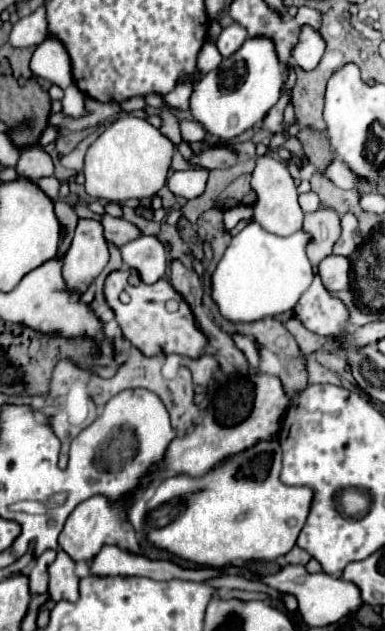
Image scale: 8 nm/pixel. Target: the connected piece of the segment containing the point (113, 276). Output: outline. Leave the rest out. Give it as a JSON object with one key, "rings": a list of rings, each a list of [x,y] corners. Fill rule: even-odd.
{"rings":[[[128,268],[114,270],[106,276],[104,282],[104,298],[108,306],[114,310],[114,316],[122,328],[122,336],[138,348],[144,356],[158,356],[158,354],[180,354],[188,358],[198,358],[204,354],[208,342],[206,336],[198,330],[190,306],[172,290],[172,284],[168,280],[158,280],[156,284],[144,284],[132,288],[128,280],[130,272]],[[126,292],[130,294],[130,302],[122,304],[120,294]]]}

